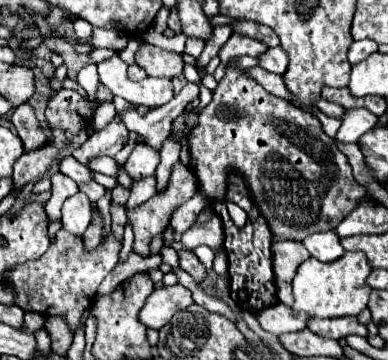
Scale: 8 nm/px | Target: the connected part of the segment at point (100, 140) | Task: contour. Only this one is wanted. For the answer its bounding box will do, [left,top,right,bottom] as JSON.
[72,117,129,165]

